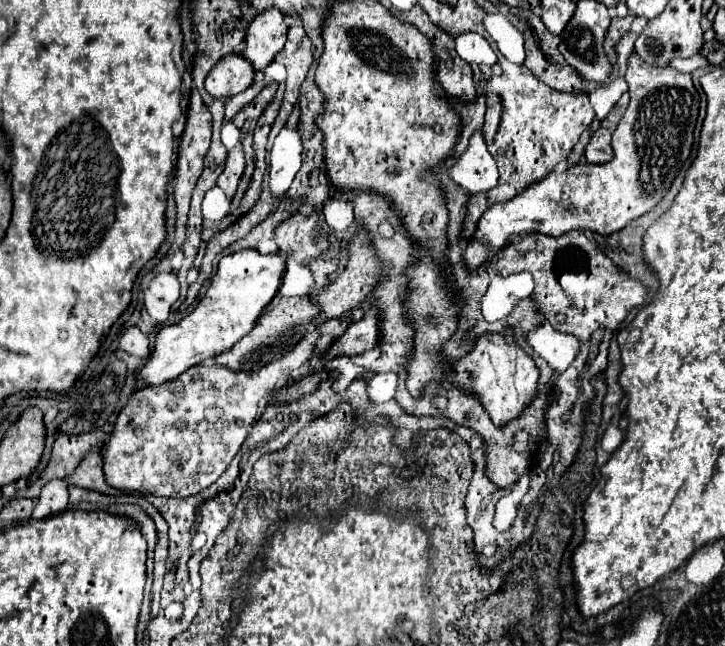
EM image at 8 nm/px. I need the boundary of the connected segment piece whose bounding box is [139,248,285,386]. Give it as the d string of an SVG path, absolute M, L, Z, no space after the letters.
M241 250L231 256L223 256L217 266L217 274L211 280L209 290L197 304L197 308L181 318L177 324L163 326L157 334L155 348L147 364L139 370L139 378L145 386L157 386L161 382L177 378L187 368L229 352L235 342L249 334L265 308L277 296L285 274L285 260L281 254L261 254L257 250Z

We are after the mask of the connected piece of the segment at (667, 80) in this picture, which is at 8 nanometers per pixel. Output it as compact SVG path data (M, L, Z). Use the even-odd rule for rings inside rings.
M637 54L629 58L625 80L629 84L629 106L619 120L615 132L613 132L613 160L607 164L577 164L569 166L565 172L557 174L551 172L543 180L527 186L521 194L507 202L493 204L477 222L475 234L469 240L463 262L469 272L477 270L481 264L487 262L489 250L503 248L513 234L525 234L525 232L541 232L549 236L565 234L573 228L589 228L595 234L607 236L609 232L619 232L629 224L629 220L635 220L649 212L669 190L673 178L677 176L683 162L689 158L691 144L693 144L693 130L699 116L699 94L691 82L689 74L683 74L671 66L649 66L645 64Z

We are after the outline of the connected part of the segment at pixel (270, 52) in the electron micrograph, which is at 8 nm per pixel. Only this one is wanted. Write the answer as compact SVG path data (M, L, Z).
M269 8L257 14L257 18L253 18L253 22L249 24L245 36L247 46L241 56L249 60L255 70L263 70L267 64L271 64L275 54L283 50L285 36L287 24L283 14L279 10Z

